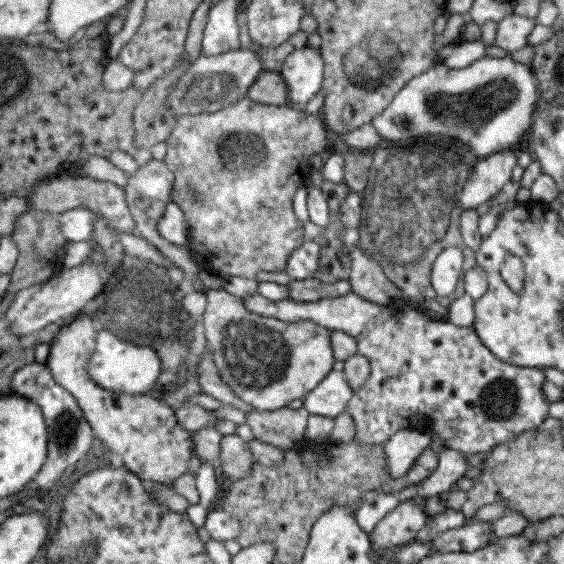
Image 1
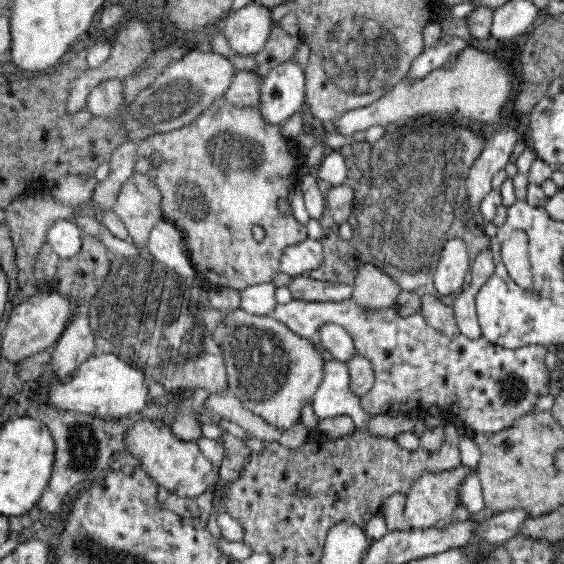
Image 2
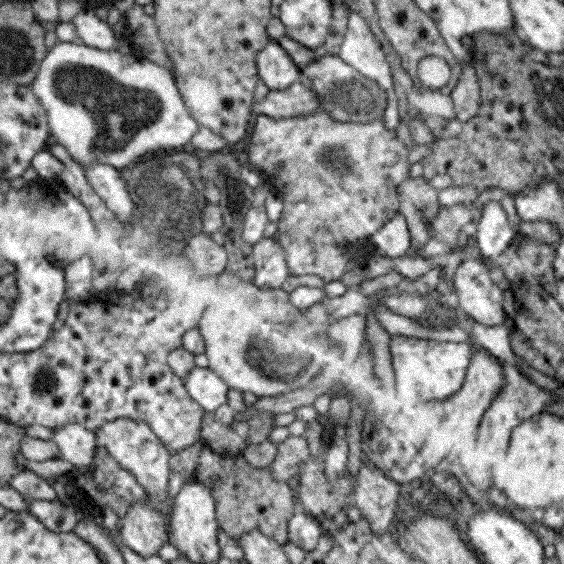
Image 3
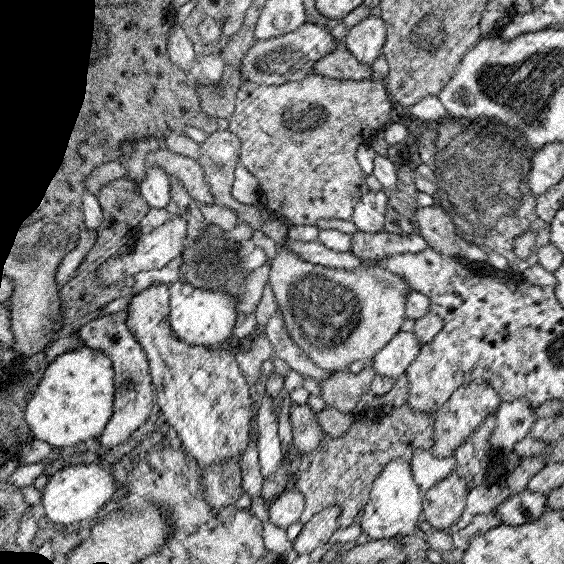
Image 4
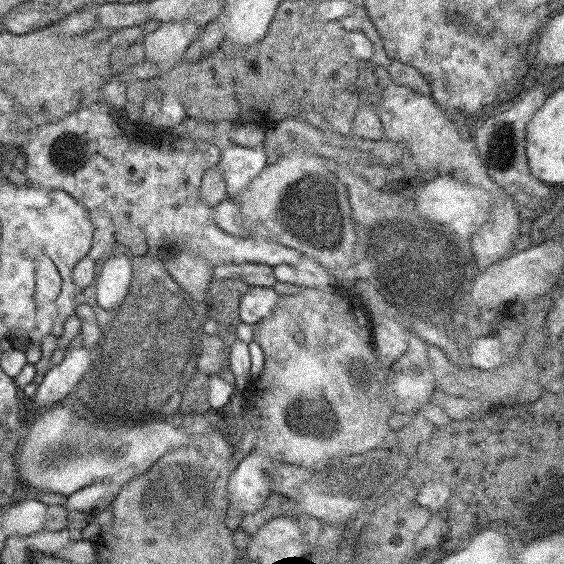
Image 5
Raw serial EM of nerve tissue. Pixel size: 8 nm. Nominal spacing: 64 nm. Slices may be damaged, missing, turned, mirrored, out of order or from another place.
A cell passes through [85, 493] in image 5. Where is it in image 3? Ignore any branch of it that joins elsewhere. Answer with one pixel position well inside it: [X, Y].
[95, 33]

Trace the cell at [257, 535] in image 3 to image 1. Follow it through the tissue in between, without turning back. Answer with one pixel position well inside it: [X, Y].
[258, 557]

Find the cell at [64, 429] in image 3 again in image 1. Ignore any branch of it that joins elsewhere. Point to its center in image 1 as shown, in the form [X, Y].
[373, 506]

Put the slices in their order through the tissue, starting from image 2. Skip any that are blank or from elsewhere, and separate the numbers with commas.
2, 5, 1, 4, 3

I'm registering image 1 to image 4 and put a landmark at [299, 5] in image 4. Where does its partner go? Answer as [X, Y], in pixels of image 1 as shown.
[238, 30]

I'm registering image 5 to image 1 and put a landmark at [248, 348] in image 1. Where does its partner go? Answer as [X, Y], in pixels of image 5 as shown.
[317, 219]

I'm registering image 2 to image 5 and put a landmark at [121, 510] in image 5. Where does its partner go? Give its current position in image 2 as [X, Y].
[414, 39]

